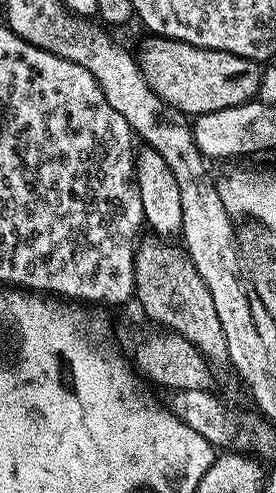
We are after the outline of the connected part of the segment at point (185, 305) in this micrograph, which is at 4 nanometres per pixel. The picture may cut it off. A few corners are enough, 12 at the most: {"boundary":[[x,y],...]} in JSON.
{"boundary":[[141,238],[135,302],[229,366],[226,333],[187,251]]}

